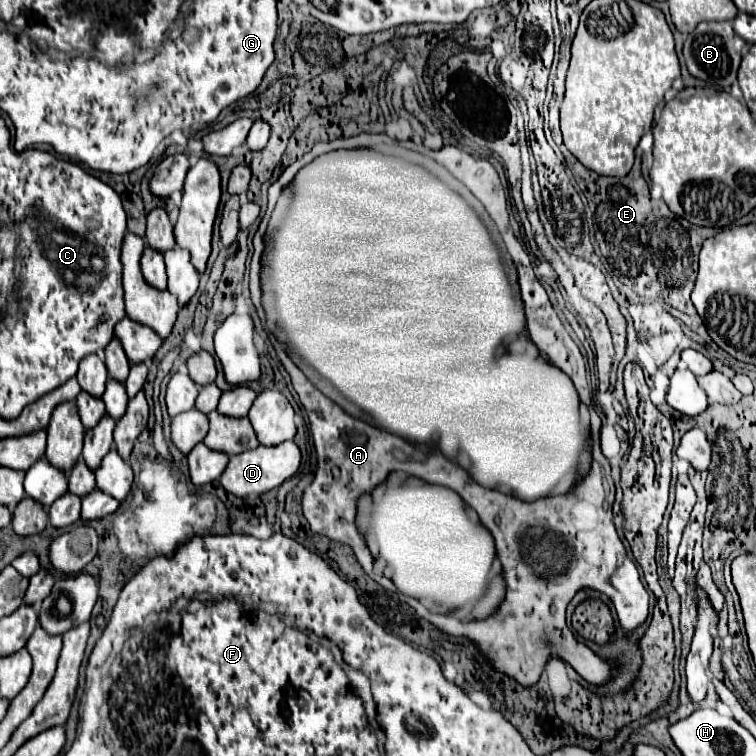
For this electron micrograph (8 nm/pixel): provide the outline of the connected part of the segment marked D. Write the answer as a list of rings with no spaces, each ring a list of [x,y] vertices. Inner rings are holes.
[[[292,440],[282,442],[276,448],[258,446],[256,450],[248,450],[238,456],[230,456],[226,470],[220,476],[220,484],[224,486],[226,492],[230,492],[238,498],[244,498],[248,494],[264,494],[272,488],[278,488],[284,480],[294,476],[298,468],[300,468],[300,450]]]

